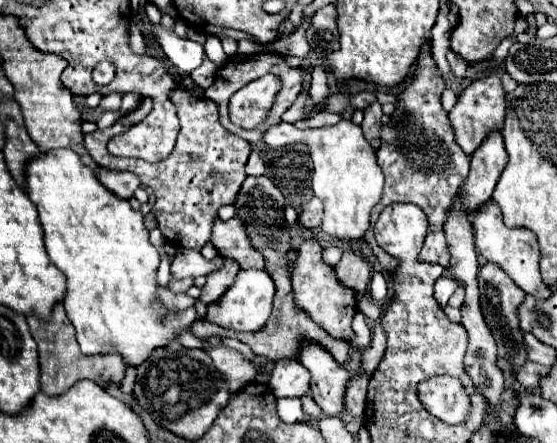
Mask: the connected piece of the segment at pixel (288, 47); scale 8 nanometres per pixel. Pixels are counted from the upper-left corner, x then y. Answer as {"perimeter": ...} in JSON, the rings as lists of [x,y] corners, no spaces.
{"perimeter":[[[309,16],[302,25],[285,40],[276,40],[271,45],[264,46],[264,48],[276,51],[283,55],[297,56],[305,58],[310,53],[311,48],[306,39],[305,32],[310,27],[311,16]]]}

